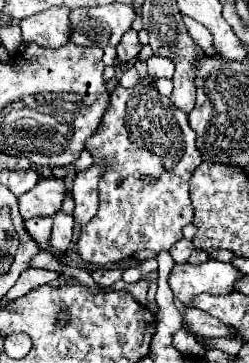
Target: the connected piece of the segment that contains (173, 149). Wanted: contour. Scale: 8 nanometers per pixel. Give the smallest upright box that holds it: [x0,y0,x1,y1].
[77,84,203,268]

